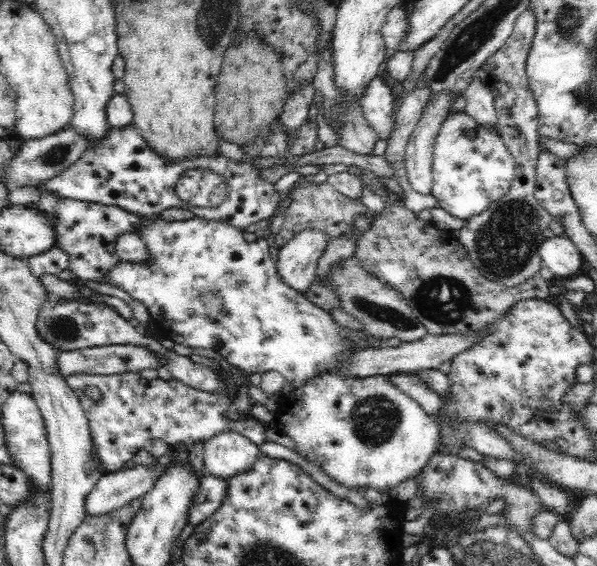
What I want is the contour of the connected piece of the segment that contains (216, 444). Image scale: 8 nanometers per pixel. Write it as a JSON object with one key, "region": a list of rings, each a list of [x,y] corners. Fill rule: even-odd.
{"region":[[[224,430],[204,441],[204,469],[211,476],[228,480],[251,470],[260,454],[246,435]]]}

